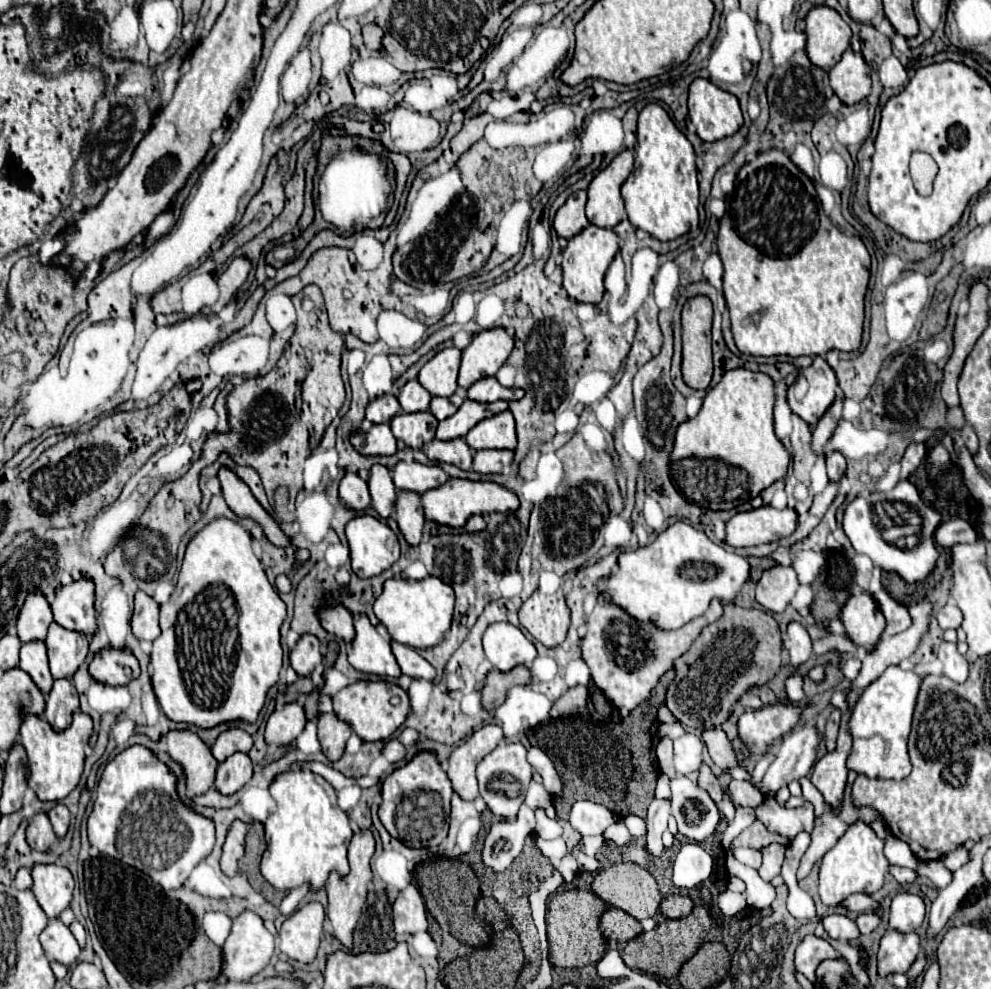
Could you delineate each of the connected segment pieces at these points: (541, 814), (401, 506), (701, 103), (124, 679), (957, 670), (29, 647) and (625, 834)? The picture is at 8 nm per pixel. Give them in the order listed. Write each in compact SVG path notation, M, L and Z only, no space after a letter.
M542 808L535 810L535 817L537 822L535 830L541 838L548 840L562 835L562 827L558 820L549 819Z
M402 490L398 492L396 522L404 540L410 546L418 546L424 526L424 512L422 512L420 496L416 492L402 492Z
M696 78L690 84L688 112L692 124L696 126L696 134L704 142L716 142L734 136L742 126L738 98L704 78Z
M106 648L98 652L90 664L90 676L100 684L126 686L130 680L138 678L138 660L128 650Z
M942 642L938 658L940 658L940 662L944 664L944 676L948 676L950 680L954 680L956 684L966 682L966 678L968 678L968 662L966 662L964 656L956 650L956 644Z
M28 642L20 648L20 668L34 680L38 690L48 696L50 688L54 684L54 678L48 670L46 660L46 646L44 642Z
M616 822L616 826L606 828L604 838L606 838L606 840L610 840L610 842L614 842L614 844L618 844L618 846L626 846L626 844L630 844L630 842L632 842L632 834L630 834L630 832L628 832L628 828L626 828L626 826L622 826L620 822Z

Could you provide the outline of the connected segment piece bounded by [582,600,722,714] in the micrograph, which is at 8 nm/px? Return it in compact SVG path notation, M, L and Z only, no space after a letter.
M714 600L708 612L702 618L696 618L692 624L678 630L662 630L656 624L634 620L624 608L618 608L618 604L614 602L598 602L590 614L590 624L586 622L588 632L582 638L582 658L592 672L594 684L616 708L628 714L640 702L652 696L654 686L672 668L674 660L688 652L688 646L704 628L702 624L706 624L708 620L714 622L720 616L722 604Z

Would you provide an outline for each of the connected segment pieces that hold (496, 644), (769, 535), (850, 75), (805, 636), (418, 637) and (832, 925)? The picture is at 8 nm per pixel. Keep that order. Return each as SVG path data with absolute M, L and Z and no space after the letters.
M508 622L488 626L484 634L484 652L492 666L500 672L508 672L520 664L530 666L536 658L534 644L522 634L520 628Z
M762 506L758 510L740 512L726 524L726 544L740 548L778 542L794 534L796 524L798 514L792 508L776 510L772 506Z
M850 48L828 74L834 94L848 106L864 100L870 94L870 68L862 54L856 54Z
M790 622L786 636L784 636L784 648L788 650L788 668L790 672L796 672L804 662L812 656L812 640L806 628L798 622Z
M428 576L420 582L408 582L404 578L386 580L384 592L374 602L374 614L386 626L392 640L418 650L428 650L440 644L444 634L450 630L452 612L454 590L434 576Z
M832 914L832 916L826 916L824 918L824 930L832 936L832 938L838 938L838 940L856 940L860 936L860 930L856 928L856 924L846 918L844 914Z

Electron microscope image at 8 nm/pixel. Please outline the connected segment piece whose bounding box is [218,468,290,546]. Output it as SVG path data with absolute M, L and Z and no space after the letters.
M222 468L218 474L218 480L222 484L222 494L224 500L228 504L228 508L240 516L240 518L250 518L254 522L258 522L266 534L266 538L274 544L274 546L288 546L290 538L280 530L278 522L258 504L258 500L252 496L250 488L230 470Z

